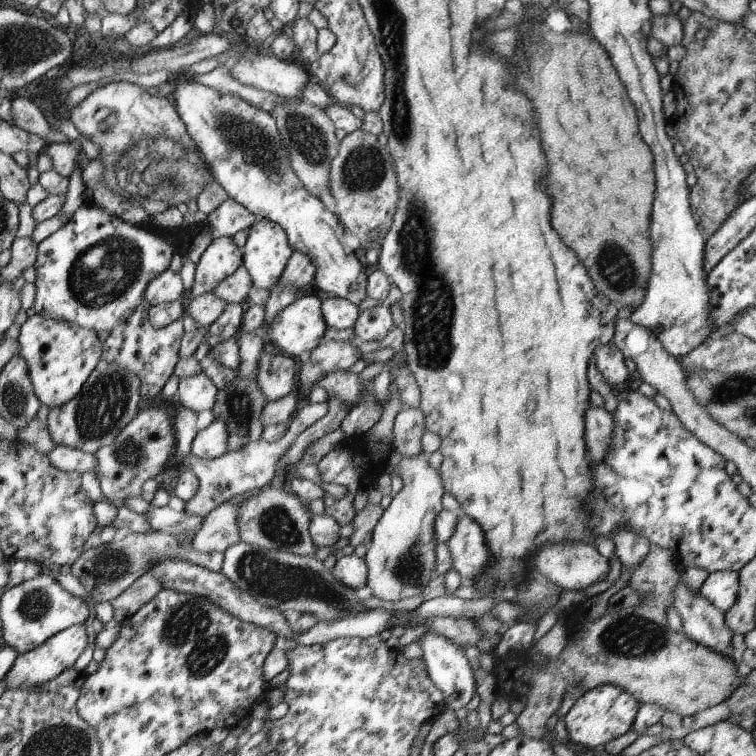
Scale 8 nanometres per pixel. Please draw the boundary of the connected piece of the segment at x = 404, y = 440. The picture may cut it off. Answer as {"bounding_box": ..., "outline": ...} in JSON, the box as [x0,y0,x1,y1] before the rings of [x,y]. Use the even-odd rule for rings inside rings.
{"bounding_box":[392,408,424,457],"outline":[[[406,408],[393,420],[392,448],[403,457],[415,457],[422,453],[421,438],[424,434],[424,415],[419,408]]]}

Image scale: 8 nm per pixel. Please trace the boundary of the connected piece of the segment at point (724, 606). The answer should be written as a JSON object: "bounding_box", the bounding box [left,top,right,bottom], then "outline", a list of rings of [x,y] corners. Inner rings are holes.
{"bounding_box":[699,571,738,613],"outline":[[[734,571],[709,573],[700,587],[699,595],[721,613],[727,612],[738,596],[738,574]]]}

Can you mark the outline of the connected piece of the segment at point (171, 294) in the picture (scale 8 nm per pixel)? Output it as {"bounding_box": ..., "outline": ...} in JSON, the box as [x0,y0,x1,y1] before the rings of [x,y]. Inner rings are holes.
{"bounding_box":[143,268,183,307],"outline":[[[167,268],[148,282],[143,297],[148,301],[149,306],[153,307],[177,301],[183,291],[180,275]]]}

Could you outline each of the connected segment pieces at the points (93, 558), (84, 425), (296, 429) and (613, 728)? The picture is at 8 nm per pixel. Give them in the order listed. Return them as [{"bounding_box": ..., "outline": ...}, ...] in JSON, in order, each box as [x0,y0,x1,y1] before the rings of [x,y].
[{"bounding_box":[70,531,222,604],"outline":[[[160,531],[147,532],[145,534],[127,534],[129,544],[125,542],[121,550],[111,550],[107,544],[90,548],[70,565],[70,574],[83,585],[83,590],[93,596],[94,604],[103,603],[115,599],[125,588],[128,588],[139,576],[148,572],[151,563],[159,559],[183,559],[187,563],[200,565],[202,568],[220,573],[222,566],[221,553],[197,553],[192,548],[191,537],[169,535]]]},{"bounding_box":[46,359,141,454],"outline":[[[100,359],[75,397],[62,406],[49,410],[46,428],[54,445],[64,445],[91,454],[95,453],[100,447],[109,445],[117,437],[117,434],[138,414],[137,403],[141,398],[139,386],[139,378],[133,372],[125,370],[115,362]]]},{"bounding_box":[182,402,327,517],"outline":[[[326,402],[321,404],[305,404],[286,425],[285,433],[277,440],[271,443],[263,441],[261,438],[250,441],[241,446],[238,450],[227,451],[222,456],[213,459],[203,459],[189,454],[184,457],[182,463],[186,465],[197,478],[198,490],[194,497],[186,501],[183,512],[189,515],[198,515],[205,517],[217,504],[225,503],[225,500],[240,500],[240,497],[253,490],[259,490],[269,484],[273,478],[275,468],[278,468],[279,460],[289,451],[291,444],[300,436],[309,426],[312,426],[317,420],[320,420],[327,411]]]},{"bounding_box":[565,685,639,748],"outline":[[[598,685],[581,694],[565,716],[565,729],[573,744],[594,748],[623,736],[631,730],[639,704],[625,690],[614,685]]]}]

